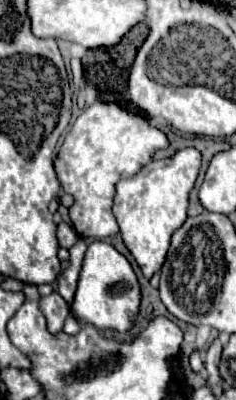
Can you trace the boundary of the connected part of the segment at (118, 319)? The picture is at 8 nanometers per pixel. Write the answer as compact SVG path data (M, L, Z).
M93 241L87 247L79 285L71 303L71 313L83 325L93 325L99 331L125 333L133 327L141 305L141 287L131 263L109 243Z

